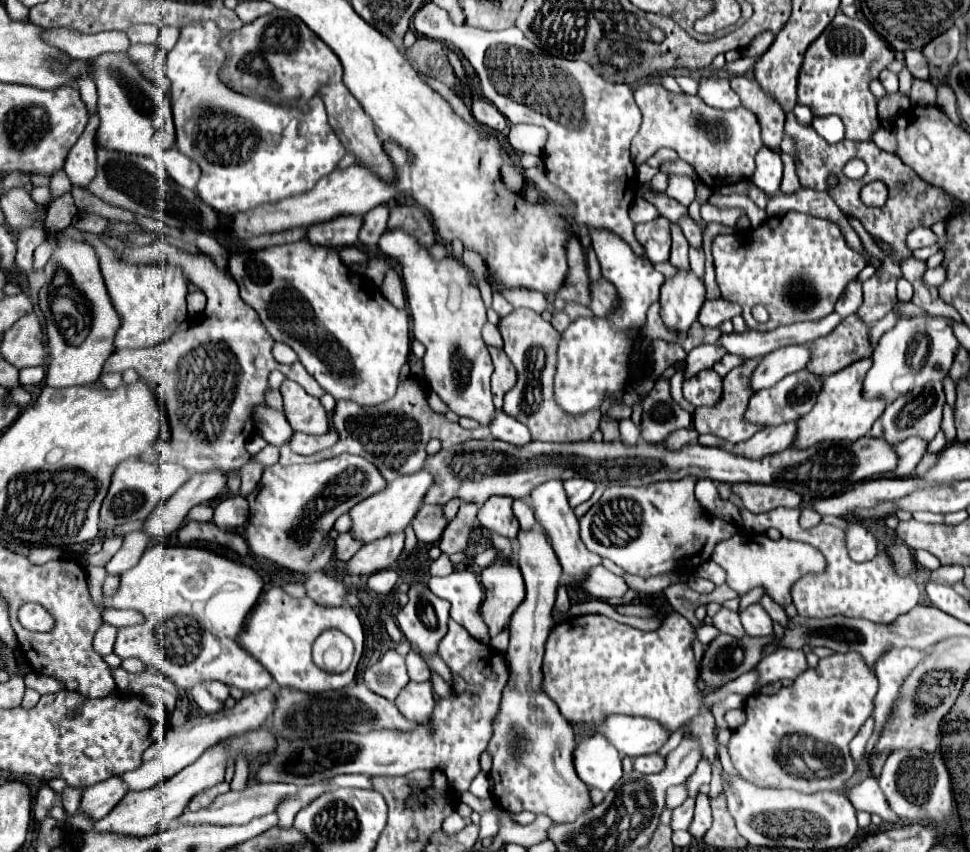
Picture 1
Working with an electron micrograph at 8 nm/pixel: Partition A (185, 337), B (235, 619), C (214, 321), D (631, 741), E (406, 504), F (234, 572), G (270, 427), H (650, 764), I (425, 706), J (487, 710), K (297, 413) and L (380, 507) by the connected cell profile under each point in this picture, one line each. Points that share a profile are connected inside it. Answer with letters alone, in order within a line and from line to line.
A C
B F
D
E L
G
H
I
J
K

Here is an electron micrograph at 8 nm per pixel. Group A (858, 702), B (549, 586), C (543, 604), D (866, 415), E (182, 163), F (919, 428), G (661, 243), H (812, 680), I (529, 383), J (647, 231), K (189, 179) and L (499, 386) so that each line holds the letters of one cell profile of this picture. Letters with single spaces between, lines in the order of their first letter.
A H
B C
D
E K
F
G J
I
L

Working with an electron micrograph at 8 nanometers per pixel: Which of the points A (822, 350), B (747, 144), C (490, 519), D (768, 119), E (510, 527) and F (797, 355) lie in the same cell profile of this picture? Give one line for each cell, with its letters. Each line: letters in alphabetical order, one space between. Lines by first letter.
A
B
C E
D
F

